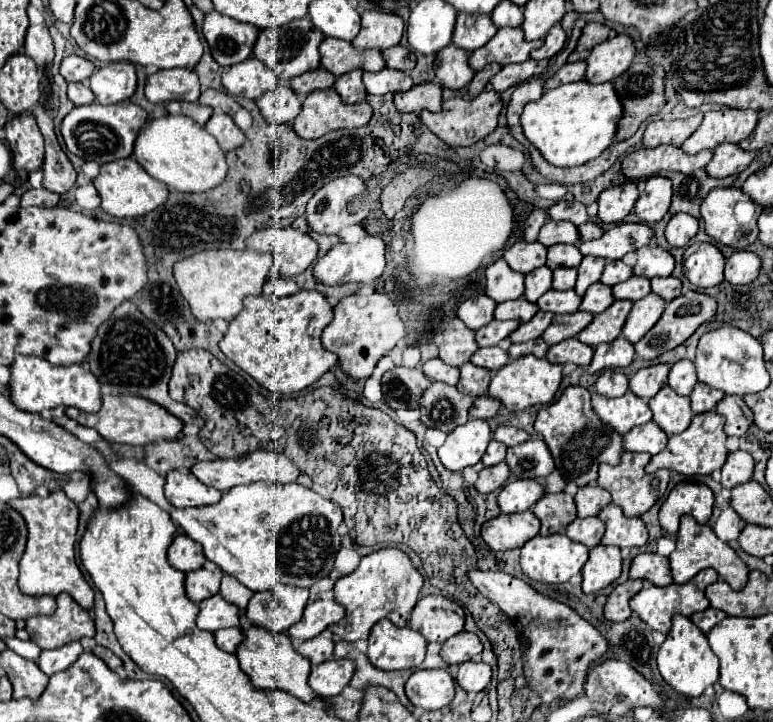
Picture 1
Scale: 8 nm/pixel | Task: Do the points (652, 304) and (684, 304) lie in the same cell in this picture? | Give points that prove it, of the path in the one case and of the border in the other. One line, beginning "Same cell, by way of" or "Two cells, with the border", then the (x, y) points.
Two cells, with the border (634, 344), (637, 344), (661, 318), (666, 302)

